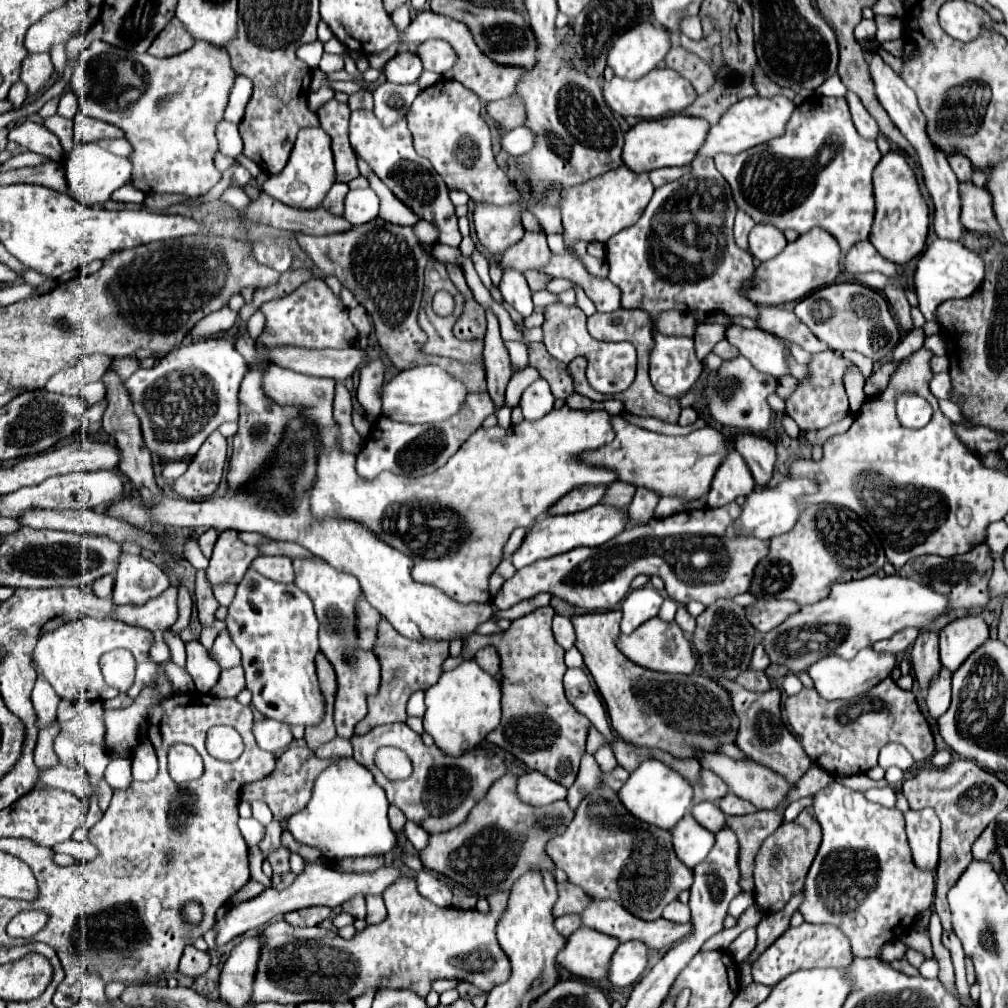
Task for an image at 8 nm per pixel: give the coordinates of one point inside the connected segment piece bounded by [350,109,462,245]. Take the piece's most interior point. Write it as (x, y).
(389, 151)

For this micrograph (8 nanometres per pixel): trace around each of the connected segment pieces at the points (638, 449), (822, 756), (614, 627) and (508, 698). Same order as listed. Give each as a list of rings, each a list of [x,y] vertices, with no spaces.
[[[620,415],[614,417],[612,427],[616,437],[612,443],[604,445],[598,451],[586,453],[588,463],[616,469],[618,479],[634,485],[642,485],[654,489],[658,495],[676,495],[684,499],[700,499],[706,497],[710,491],[710,483],[716,475],[716,469],[724,463],[726,453],[730,451],[730,439],[716,427],[702,427],[692,431],[686,437],[666,437],[636,425],[630,425]]]
[[[892,677],[852,701],[824,701],[816,689],[804,687],[798,695],[786,699],[784,709],[788,725],[806,755],[834,777],[860,775],[876,767],[878,753],[886,743],[904,745],[916,761],[924,761],[934,753],[930,725],[920,713],[914,693],[900,689]]]
[[[622,611],[586,613],[572,617],[576,649],[594,677],[606,703],[610,723],[618,737],[640,747],[658,747],[674,757],[694,757],[692,749],[716,751],[716,745],[734,741],[738,717],[732,713],[728,693],[702,675],[670,675],[638,667],[616,647]]]
[[[540,607],[540,609],[536,609],[536,611],[532,611],[532,613],[528,613],[528,615],[524,615],[524,617],[520,617],[520,619],[516,619],[516,621],[512,621],[512,625],[510,625],[510,629],[508,631],[502,631],[502,633],[494,633],[494,635],[484,635],[484,637],[478,637],[478,639],[482,639],[482,645],[494,645],[496,647],[496,651],[498,651],[498,655],[500,655],[500,689],[502,689],[502,719],[500,719],[500,725],[498,725],[498,729],[494,729],[494,731],[490,731],[488,733],[488,737],[486,737],[486,741],[488,743],[492,743],[492,745],[498,745],[498,747],[502,747],[502,749],[506,749],[506,751],[510,751],[516,759],[520,759],[522,763],[526,763],[528,767],[532,767],[532,769],[536,769],[536,771],[540,771],[540,773],[544,773],[544,775],[548,775],[548,777],[552,777],[554,781],[558,781],[558,783],[562,783],[564,787],[570,787],[572,783],[574,783],[574,779],[576,779],[576,775],[578,775],[578,769],[580,769],[580,759],[582,759],[582,755],[586,753],[586,739],[588,739],[588,729],[590,729],[590,721],[584,717],[584,715],[580,715],[570,703],[568,703],[568,699],[566,699],[566,695],[564,695],[564,689],[562,689],[562,677],[564,677],[564,673],[566,673],[566,665],[564,665],[564,649],[554,641],[554,635],[552,635],[552,627],[550,627],[550,623],[552,623],[552,615],[554,615],[554,609],[552,607]]]

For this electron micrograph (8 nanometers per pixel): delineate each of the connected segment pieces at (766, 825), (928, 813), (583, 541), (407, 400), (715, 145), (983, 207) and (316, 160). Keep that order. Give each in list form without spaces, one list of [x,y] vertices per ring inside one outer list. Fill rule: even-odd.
[[[782,809],[778,811],[758,811],[744,817],[728,817],[726,827],[732,829],[740,841],[740,887],[746,893],[754,891],[752,871],[754,871],[754,857],[762,845],[762,841],[774,833],[782,823]]]
[[[932,809],[906,811],[906,835],[912,849],[912,859],[922,871],[936,871],[938,867],[938,841],[940,821]]]
[[[602,503],[572,515],[548,515],[526,533],[522,547],[512,555],[512,563],[516,569],[522,569],[526,565],[532,565],[538,559],[562,555],[576,547],[600,547],[612,537],[616,537],[618,533],[622,533],[628,525],[630,525],[630,519],[626,509],[616,509],[612,505],[602,505]]]
[[[438,365],[414,367],[398,373],[382,387],[382,415],[404,423],[440,423],[454,417],[468,397],[468,389]]]
[[[754,95],[754,97],[742,99],[736,105],[732,105],[732,109],[728,109],[716,125],[710,127],[708,139],[698,155],[704,155],[704,157],[714,157],[718,153],[736,155],[736,153],[742,153],[742,151],[752,149],[756,145],[768,143],[770,139],[780,137],[780,133],[784,133],[786,123],[790,121],[794,109],[796,109],[794,101],[790,101],[784,95],[774,95],[774,97]]]
[[[972,183],[960,185],[960,193],[962,193],[960,221],[962,221],[964,229],[1002,241],[1002,233],[1000,233],[1000,225],[996,221],[994,209],[992,209],[990,193],[974,187]]]
[[[308,127],[308,129],[300,129],[288,165],[278,175],[270,175],[268,181],[262,185],[262,189],[266,195],[282,201],[284,205],[296,209],[316,209],[322,205],[334,181],[336,181],[336,173],[334,173],[330,137],[320,127]]]

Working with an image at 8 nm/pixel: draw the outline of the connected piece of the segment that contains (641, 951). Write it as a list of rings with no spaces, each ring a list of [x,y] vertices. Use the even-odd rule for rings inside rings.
[[[642,941],[620,943],[620,947],[612,957],[608,981],[612,981],[616,987],[634,985],[648,969],[648,959],[650,959],[650,949]]]

